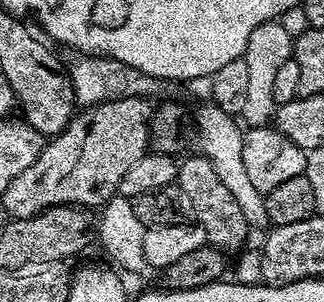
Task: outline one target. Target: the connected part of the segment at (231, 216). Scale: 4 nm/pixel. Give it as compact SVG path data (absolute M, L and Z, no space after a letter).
M184 156L179 161L177 188L185 201L187 197L188 203L191 204L192 215L190 214L190 216L193 218L194 224L205 227L207 244L214 245L216 249L224 250L228 254L238 254L248 244L246 241L249 226L245 214L242 213L241 206L237 204L237 199L233 199L229 187L225 187L225 183L221 183L220 176L213 169L213 163L209 163L209 159L205 156L194 156Z

